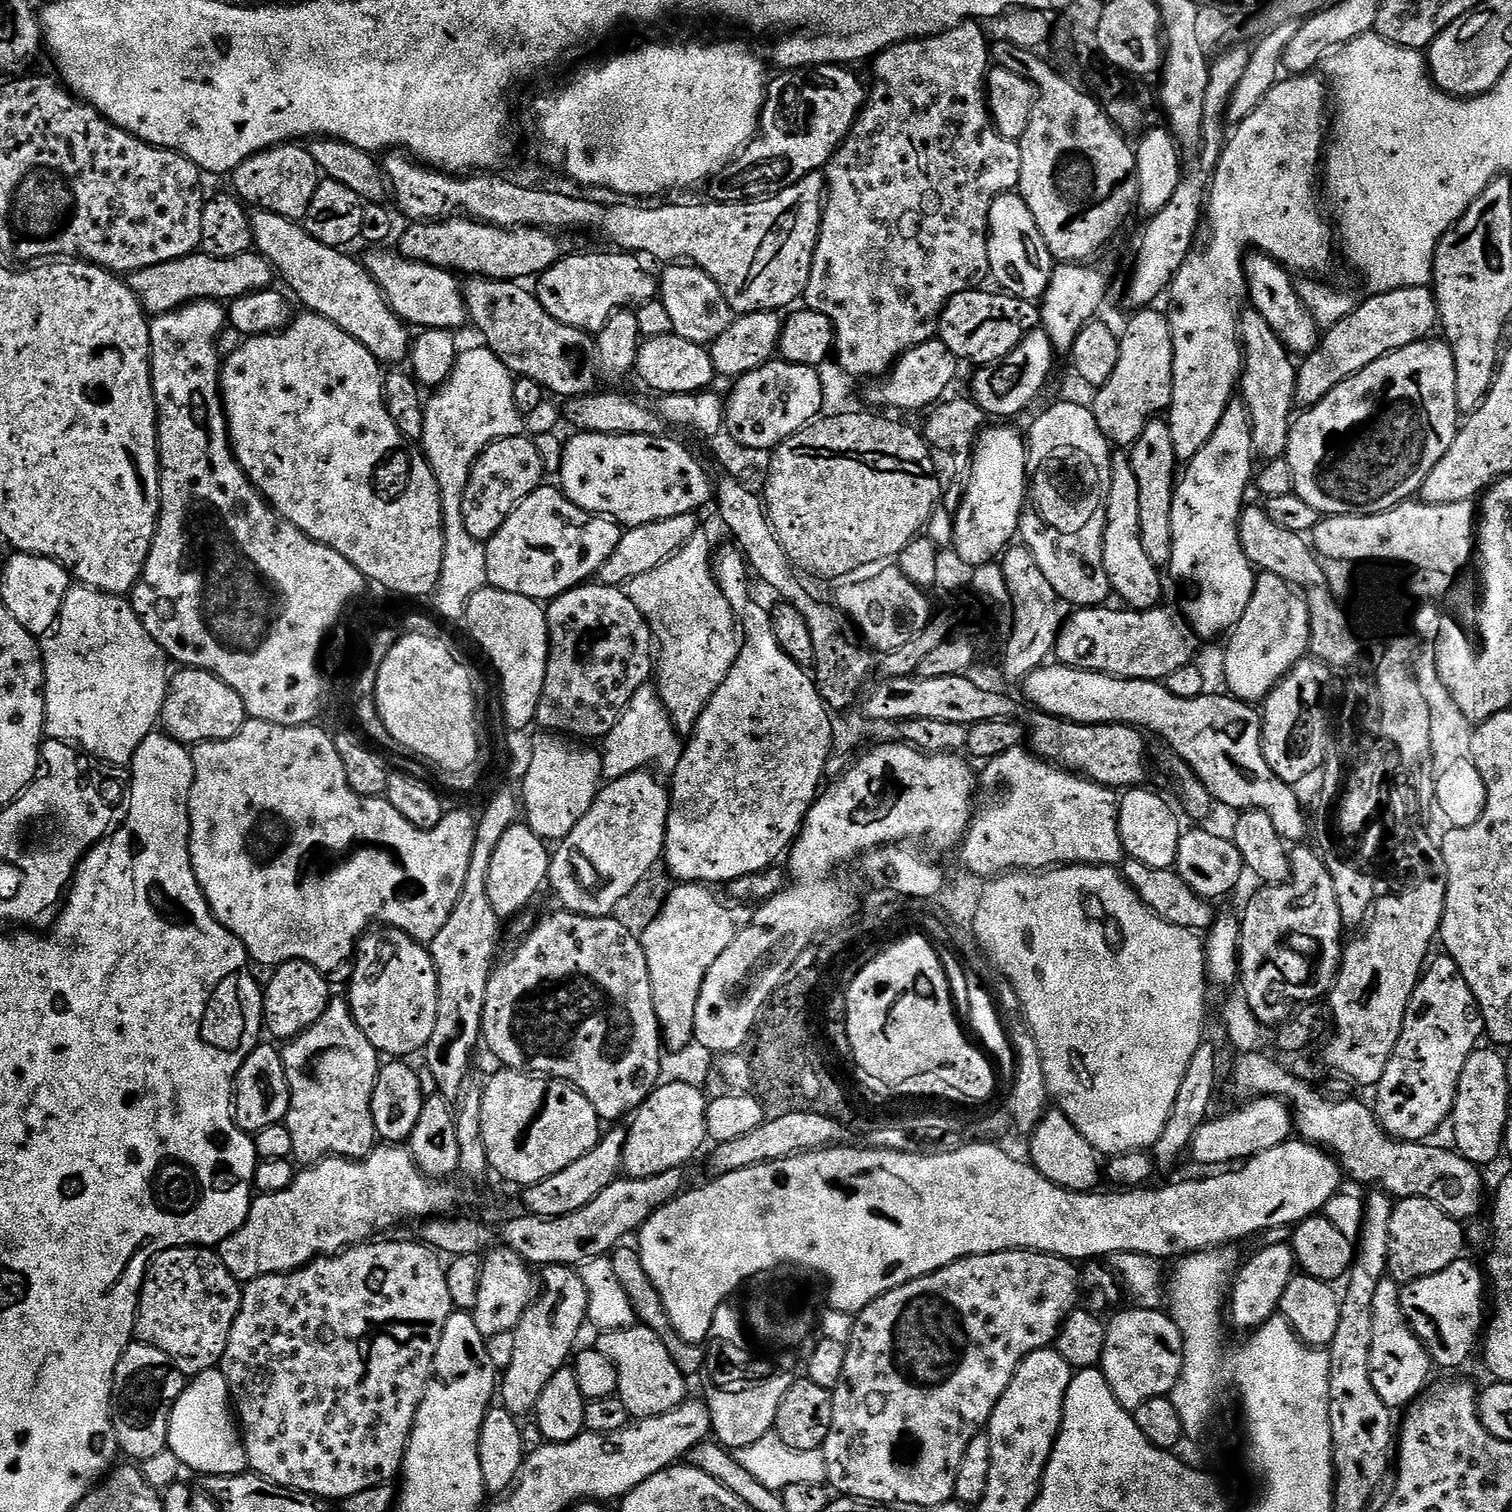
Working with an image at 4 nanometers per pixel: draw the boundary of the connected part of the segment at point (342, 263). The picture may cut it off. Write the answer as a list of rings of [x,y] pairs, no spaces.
[[[259,210],[253,211],[251,217],[255,251],[272,263],[279,279],[281,276],[292,287],[293,294],[304,303],[303,307],[307,311],[316,312],[322,318],[326,318],[337,324],[342,330],[346,330],[346,334],[350,334],[350,338],[354,338],[359,344],[366,346],[366,350],[370,350],[370,354],[374,354],[374,358],[379,360],[381,365],[400,366],[409,359],[410,349],[414,343],[413,337],[411,335],[408,337],[409,325],[405,324],[396,315],[395,310],[388,305],[388,299],[385,298],[378,282],[374,282],[374,278],[359,259],[355,260],[354,257],[347,256],[349,254],[347,251],[331,248],[318,242],[318,238],[314,238],[305,230],[303,223]]]

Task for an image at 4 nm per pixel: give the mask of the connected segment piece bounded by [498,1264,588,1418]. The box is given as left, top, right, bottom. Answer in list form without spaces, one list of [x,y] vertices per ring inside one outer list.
[[[549,1264],[541,1272],[544,1273],[538,1276],[536,1299],[512,1331],[514,1359],[508,1368],[503,1369],[498,1384],[499,1403],[513,1418],[528,1418],[535,1413],[538,1398],[542,1398],[542,1390],[546,1390],[550,1378],[569,1363],[577,1347],[576,1339],[586,1328],[588,1318],[586,1286],[575,1267]]]

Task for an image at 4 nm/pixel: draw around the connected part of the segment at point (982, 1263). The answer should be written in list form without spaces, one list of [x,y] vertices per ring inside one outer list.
[[[986,1252],[965,1260],[955,1260],[950,1266],[940,1268],[928,1276],[917,1276],[908,1284],[900,1284],[894,1290],[884,1292],[870,1306],[859,1309],[854,1319],[854,1330],[846,1350],[846,1363],[838,1386],[831,1389],[834,1406],[834,1422],[830,1422],[830,1434],[826,1434],[823,1446],[828,1471],[828,1484],[837,1488],[839,1495],[854,1500],[866,1500],[874,1504],[909,1504],[912,1508],[935,1510],[954,1497],[954,1478],[958,1478],[958,1466],[962,1466],[962,1454],[970,1446],[970,1438],[985,1431],[992,1411],[998,1406],[1002,1394],[1010,1386],[1020,1363],[1030,1354],[1049,1347],[1055,1341],[1065,1318],[1077,1307],[1076,1295],[1082,1288],[1082,1280],[1076,1277],[1077,1265],[1061,1256],[1046,1252]]]

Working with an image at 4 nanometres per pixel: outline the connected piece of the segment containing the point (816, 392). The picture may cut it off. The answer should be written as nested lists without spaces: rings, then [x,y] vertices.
[[[773,358],[767,364],[758,366],[758,370],[750,370],[750,374],[735,377],[732,393],[727,393],[724,405],[724,428],[746,447],[765,448],[775,450],[786,438],[803,430],[805,424],[811,424],[821,415],[822,410],[822,385],[816,368],[803,369],[804,375],[804,413],[801,414],[796,407],[800,400],[792,391],[796,388],[796,380],[788,376],[788,371],[793,371],[794,365],[783,358]]]

